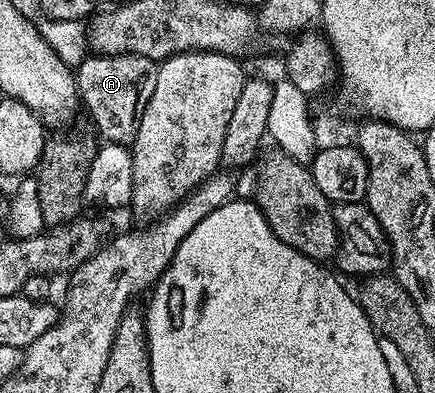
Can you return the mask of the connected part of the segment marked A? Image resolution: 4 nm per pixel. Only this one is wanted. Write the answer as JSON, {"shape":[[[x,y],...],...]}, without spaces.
{"shape":[[[89,55],[76,66],[77,96],[80,104],[89,108],[94,125],[101,132],[101,141],[111,145],[132,146],[137,138],[137,125],[141,111],[155,91],[158,70],[154,62],[145,57],[106,57]]]}

